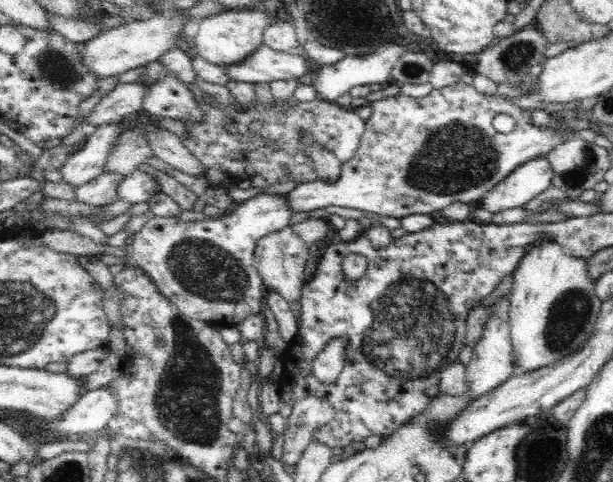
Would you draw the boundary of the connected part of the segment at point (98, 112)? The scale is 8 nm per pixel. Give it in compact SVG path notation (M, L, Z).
M139 79L133 83L119 83L99 101L86 117L84 124L97 127L141 114L145 95L147 95L147 84Z

